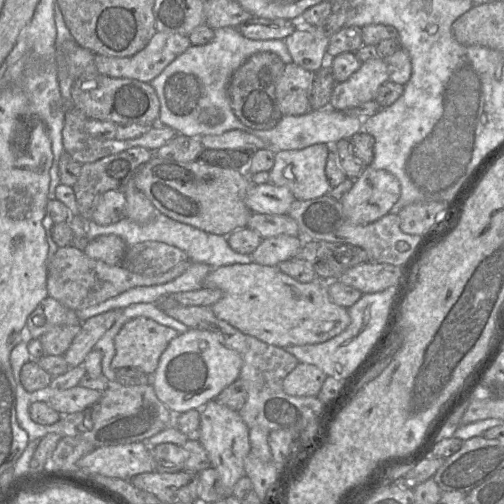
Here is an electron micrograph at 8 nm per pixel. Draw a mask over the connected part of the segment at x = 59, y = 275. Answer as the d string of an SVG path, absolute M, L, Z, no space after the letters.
M76 246L59 247L48 264L48 296L72 310L88 308L135 287L153 286L170 282L187 271L191 264L192 262L188 259L165 273L145 276L130 272L121 264L108 265L102 261L94 260Z

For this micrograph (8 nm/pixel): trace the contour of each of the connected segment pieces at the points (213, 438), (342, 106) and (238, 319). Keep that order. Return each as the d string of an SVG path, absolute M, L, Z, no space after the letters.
M215 399L200 409L200 428L194 437L197 437L205 448L212 467L221 478L223 497L232 495L235 484L245 475L245 459L251 452L249 432L250 428L238 411L218 403Z
M381 56L363 62L346 81L336 83L329 107L345 111L374 100L379 87L389 81L385 59Z
M251 261L250 263L246 263L246 264L234 264L234 265L212 268L203 281L203 287L208 289L217 288L222 290L223 292L222 298L214 305L211 306L211 309L216 317L228 322L230 325L237 328L244 334L253 336L267 344L274 345L280 348L286 348L292 345L306 345L306 344L316 344L316 343L325 342L340 334L349 325L350 316L347 311L347 308L339 306L330 300L327 292L327 283L329 282L322 282L318 278L316 278L314 281L310 283L301 283L293 279L289 275L280 271L277 266L264 266Z

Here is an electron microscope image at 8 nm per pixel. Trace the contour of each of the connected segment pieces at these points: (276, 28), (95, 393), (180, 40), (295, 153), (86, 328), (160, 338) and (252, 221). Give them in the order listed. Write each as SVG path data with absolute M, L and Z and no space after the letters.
M252 17L235 28L241 35L253 40L284 40L295 31L292 21L283 18Z
M79 385L60 391L50 392L50 388L32 392L35 400L46 401L61 415L72 414L96 404L102 398L102 391Z
M157 31L145 48L131 57L95 54L100 74L151 82L191 46L188 35Z
M320 143L300 150L276 151L270 182L287 187L296 200L327 195L331 190L325 173L330 146L334 145Z
M110 310L81 324L81 330L63 355L70 368L82 365L97 341L111 328L122 310Z
M140 316L131 319L114 339L112 368L136 367L152 376L158 368L161 355L178 335L173 328L150 318Z
M252 212L247 223L247 228L256 231L262 238L278 235L300 237L297 222L287 214L274 215Z

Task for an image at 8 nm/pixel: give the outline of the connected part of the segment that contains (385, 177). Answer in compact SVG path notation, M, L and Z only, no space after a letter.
M365 166L340 202L352 223L365 225L390 213L400 194L400 183L393 174Z

